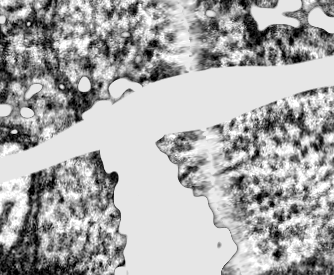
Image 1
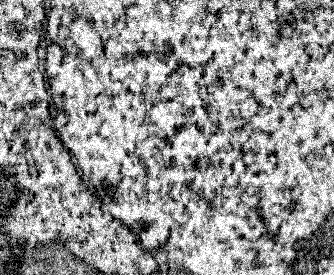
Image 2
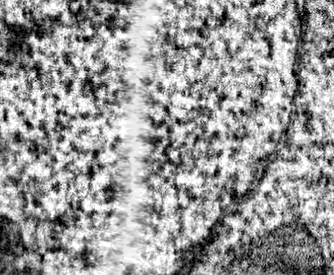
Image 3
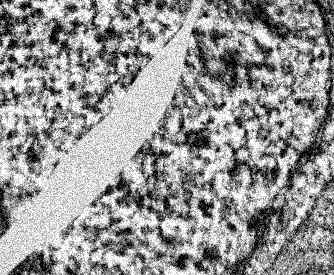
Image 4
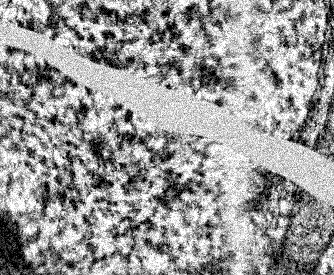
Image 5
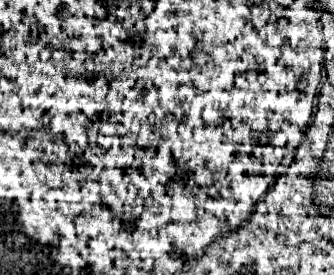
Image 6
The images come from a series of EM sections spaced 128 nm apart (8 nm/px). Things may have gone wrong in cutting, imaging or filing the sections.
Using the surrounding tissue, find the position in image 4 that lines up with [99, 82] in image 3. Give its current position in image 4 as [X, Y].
[90, 66]

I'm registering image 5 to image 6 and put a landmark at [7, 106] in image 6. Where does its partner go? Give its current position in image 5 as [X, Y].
[4, 124]

